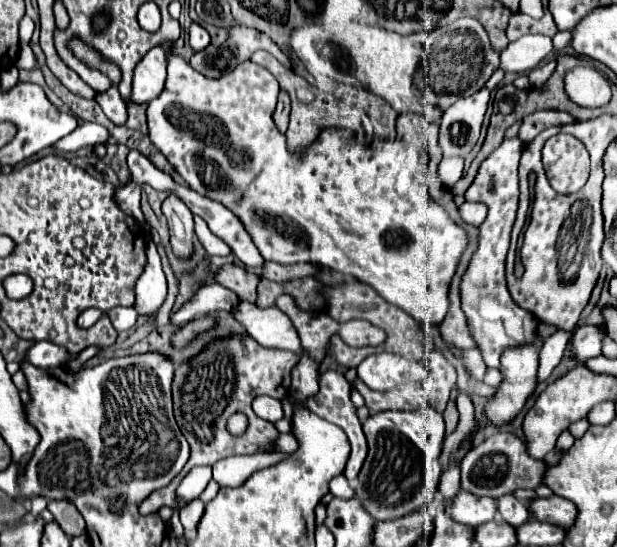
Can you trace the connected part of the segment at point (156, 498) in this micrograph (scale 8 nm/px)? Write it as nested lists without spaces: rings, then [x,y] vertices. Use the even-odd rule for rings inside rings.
[[[232,337],[228,341],[216,341],[212,343],[204,353],[194,357],[192,361],[176,367],[174,383],[172,383],[172,395],[174,395],[174,415],[176,423],[190,443],[192,455],[186,463],[186,467],[180,471],[178,477],[170,481],[170,485],[152,491],[140,505],[140,513],[148,515],[158,511],[160,507],[176,505],[176,487],[182,481],[182,477],[196,465],[214,465],[216,461],[230,457],[230,455],[252,455],[252,453],[264,453],[274,451],[276,439],[280,437],[274,423],[260,419],[256,413],[252,413],[252,399],[258,395],[272,395],[272,397],[286,397],[290,387],[290,371],[298,363],[298,355],[292,351],[282,349],[266,349],[258,345],[254,339],[248,337]],[[234,413],[244,413],[248,417],[248,429],[242,433],[242,437],[232,435],[226,429],[228,419]]]

